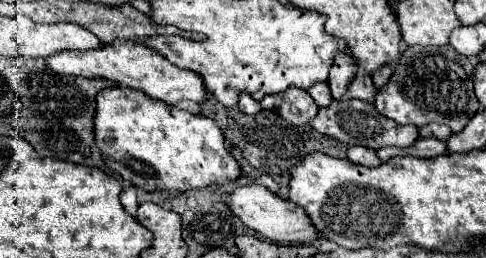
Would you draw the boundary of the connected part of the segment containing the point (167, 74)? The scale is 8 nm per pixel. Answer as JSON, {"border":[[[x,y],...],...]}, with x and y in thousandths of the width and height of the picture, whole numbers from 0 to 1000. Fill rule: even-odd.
{"border":[[[239,151],[230,174],[214,174],[202,198],[123,198],[95,229],[107,275],[123,291],[169,291],[169,298],[210,298],[226,306],[251,337],[272,337],[296,353],[313,384],[329,384],[346,407],[362,407],[374,384],[391,384],[399,399],[424,391],[420,306],[403,275],[370,267],[346,229],[337,229],[325,198],[284,167]]]}

